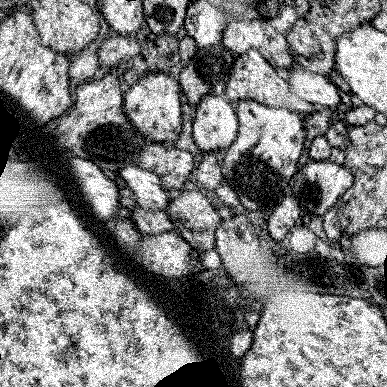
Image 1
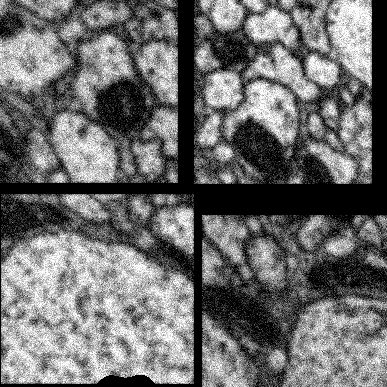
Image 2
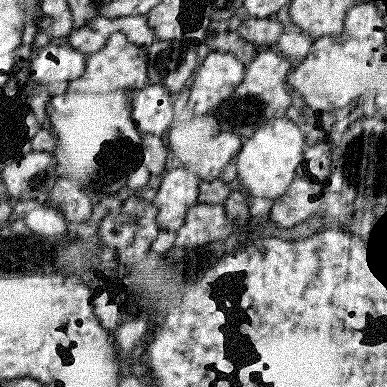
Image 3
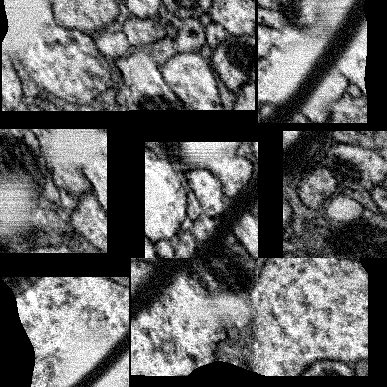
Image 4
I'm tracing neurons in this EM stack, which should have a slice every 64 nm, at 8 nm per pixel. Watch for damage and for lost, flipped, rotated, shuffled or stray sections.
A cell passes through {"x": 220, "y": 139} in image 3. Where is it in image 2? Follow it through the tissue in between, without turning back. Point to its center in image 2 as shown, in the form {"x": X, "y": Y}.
{"x": 148, "y": 153}

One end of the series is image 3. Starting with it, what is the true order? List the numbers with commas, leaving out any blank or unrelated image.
3, 4, 1, 2

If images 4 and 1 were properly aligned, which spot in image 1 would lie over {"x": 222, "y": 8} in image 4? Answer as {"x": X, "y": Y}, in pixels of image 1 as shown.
{"x": 193, "y": 21}

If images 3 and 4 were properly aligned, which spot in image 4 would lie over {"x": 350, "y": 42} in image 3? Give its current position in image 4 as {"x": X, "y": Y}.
{"x": 49, "y": 33}

